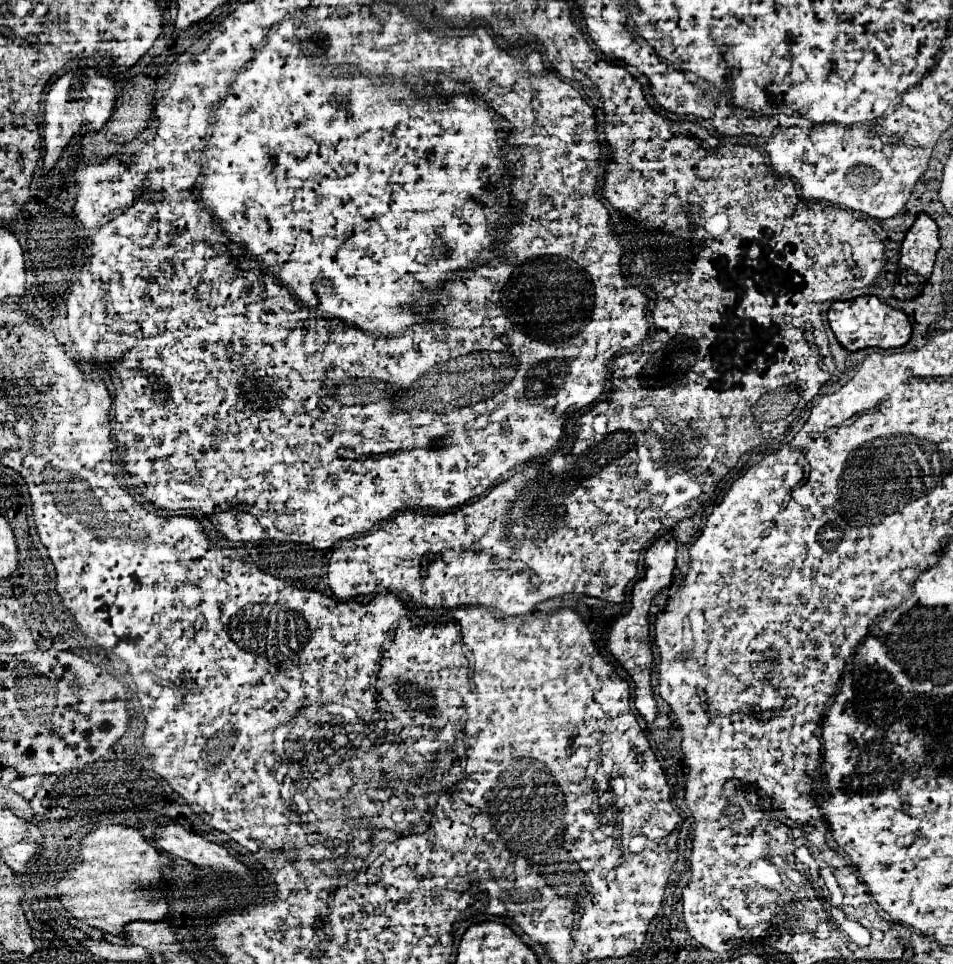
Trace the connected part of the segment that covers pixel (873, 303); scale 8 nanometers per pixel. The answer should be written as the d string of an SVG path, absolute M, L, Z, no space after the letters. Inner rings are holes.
M860 296L852 302L850 300L834 302L832 308L828 310L828 322L840 346L846 348L848 352L856 352L856 350L864 350L872 346L884 348L884 350L898 348L898 346L904 346L912 334L908 316L896 308L886 306L876 296Z

